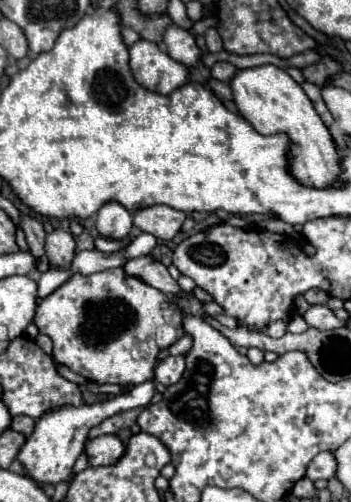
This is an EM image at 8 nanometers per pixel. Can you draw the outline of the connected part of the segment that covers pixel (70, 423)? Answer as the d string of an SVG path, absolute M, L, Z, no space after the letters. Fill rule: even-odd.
M154 378L132 386L130 390L122 392L120 396L108 400L108 402L100 402L100 404L92 404L92 406L62 406L58 410L52 410L48 414L44 414L38 422L36 428L32 432L32 436L26 440L26 444L22 446L20 454L18 454L18 462L26 468L28 476L36 482L36 484L58 484L70 478L72 474L72 466L76 462L76 458L82 454L84 444L88 440L88 430L92 426L98 426L104 418L118 414L120 410L132 410L132 408L144 408L150 404L152 396L154 396Z

